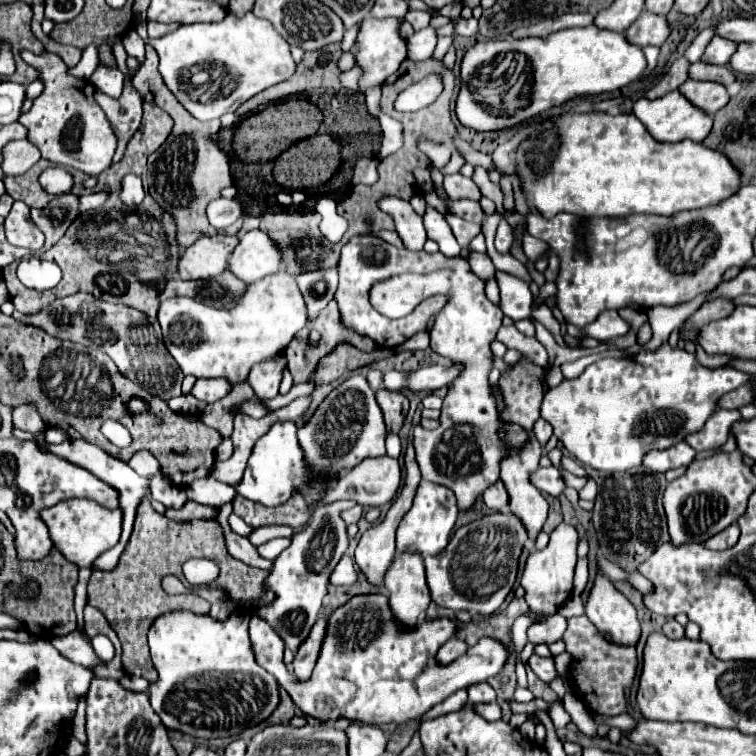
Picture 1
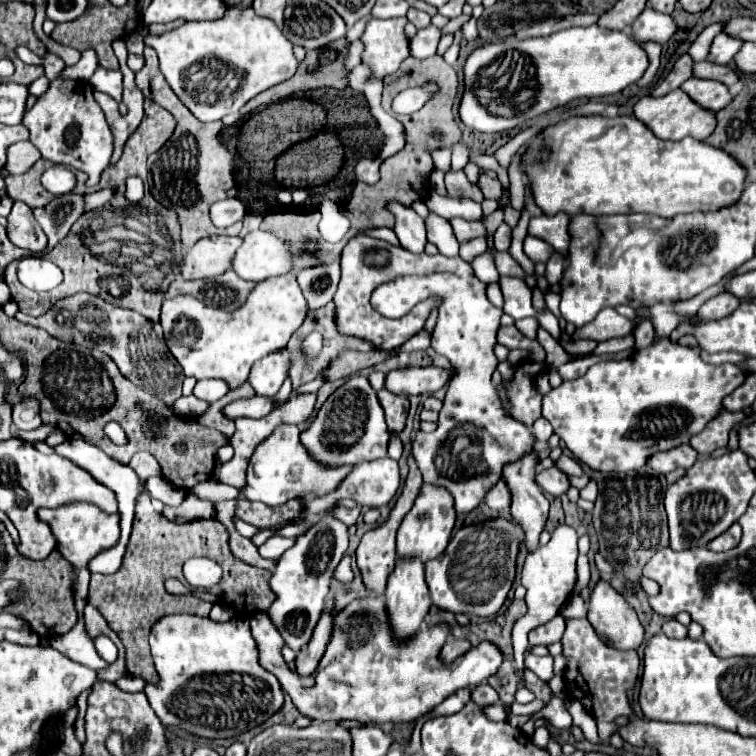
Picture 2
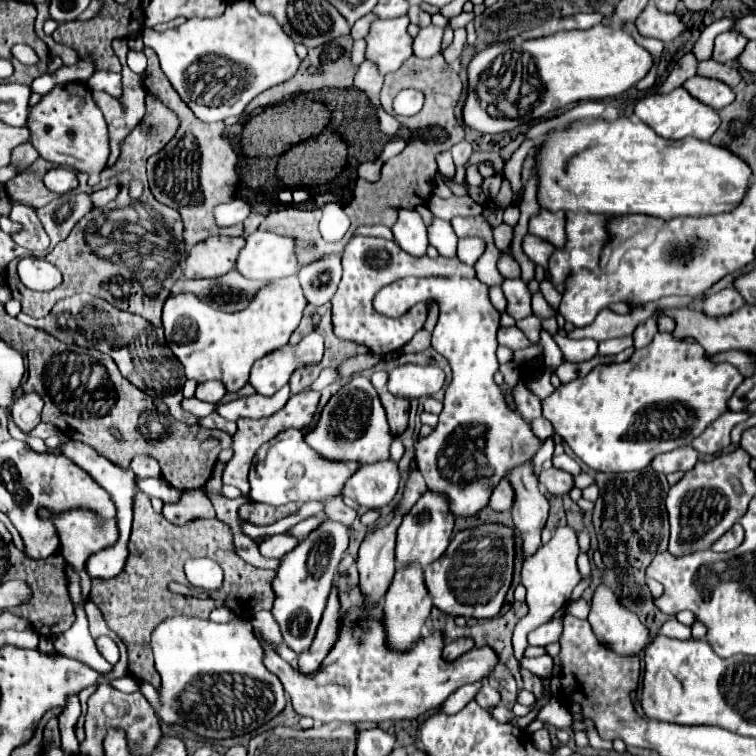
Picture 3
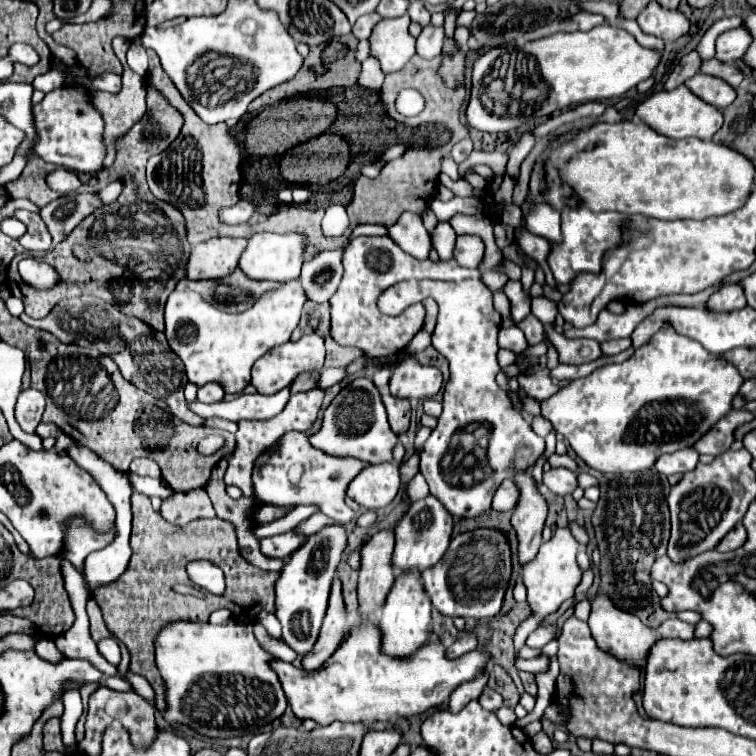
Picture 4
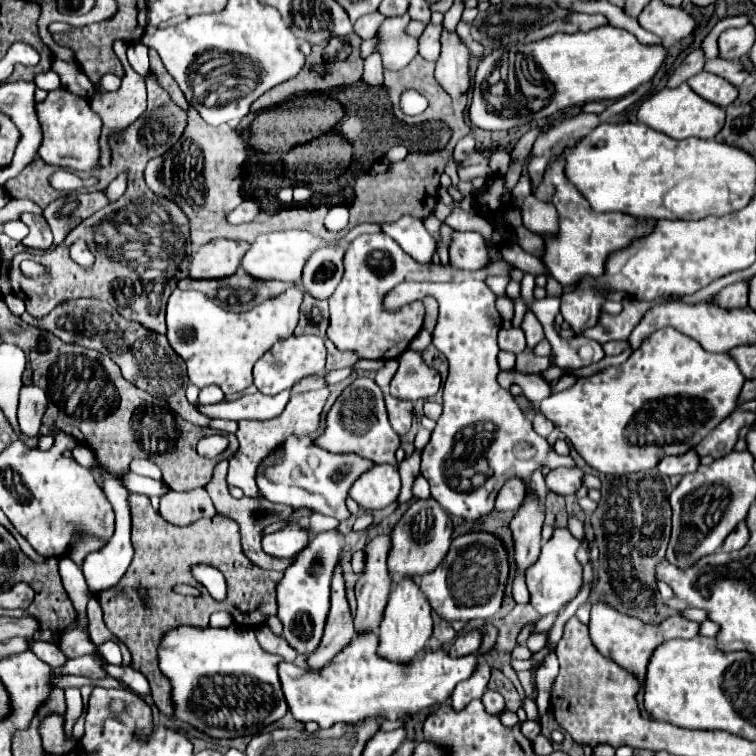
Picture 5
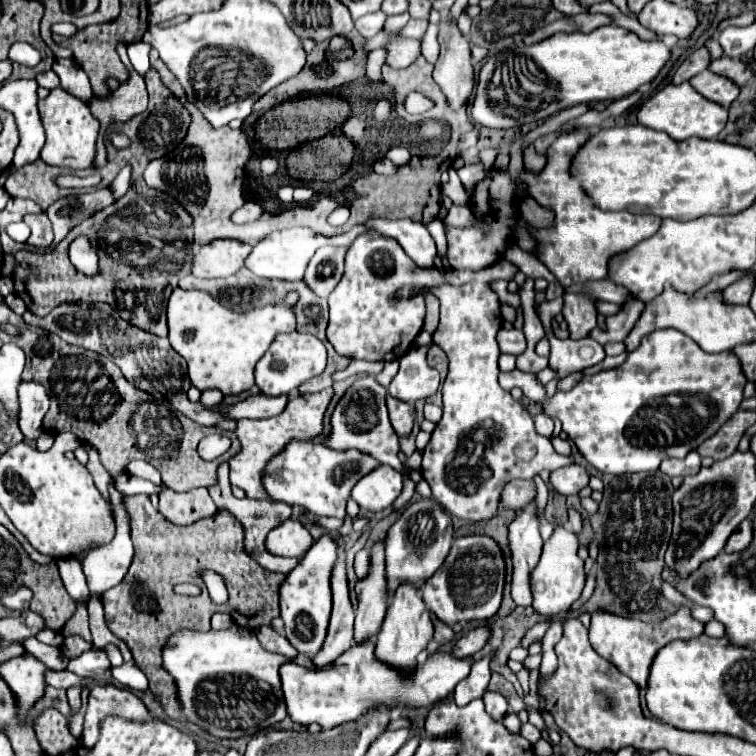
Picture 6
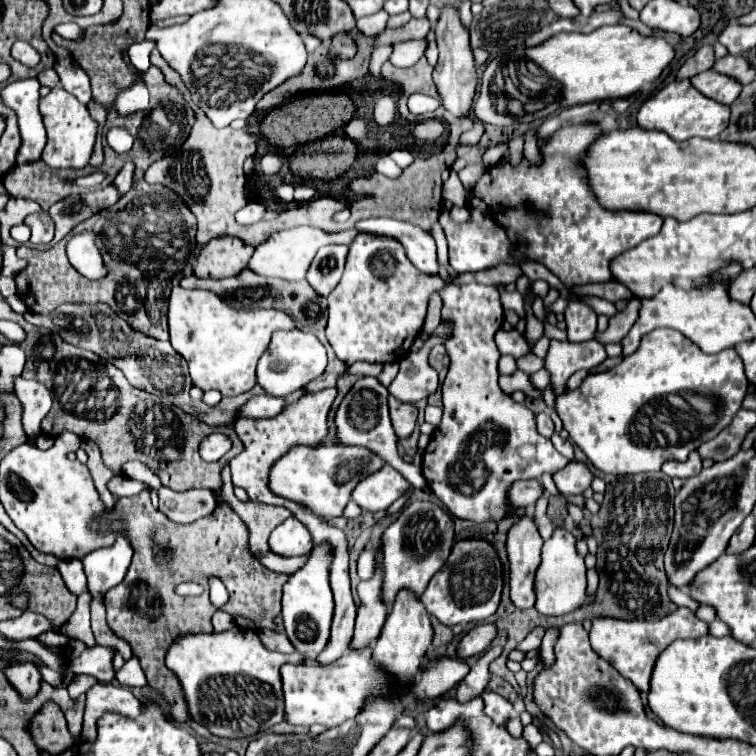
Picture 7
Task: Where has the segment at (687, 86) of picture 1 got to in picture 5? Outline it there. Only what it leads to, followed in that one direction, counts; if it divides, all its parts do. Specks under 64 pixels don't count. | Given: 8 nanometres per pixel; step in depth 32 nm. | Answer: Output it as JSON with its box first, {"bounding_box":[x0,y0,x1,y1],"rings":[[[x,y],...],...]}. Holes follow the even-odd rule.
{"bounding_box":[688,72,738,108],"rings":[[[700,72],[696,76],[692,76],[692,80],[688,80],[688,84],[692,86],[692,90],[696,94],[700,94],[704,100],[714,102],[722,108],[726,108],[728,104],[732,104],[738,96],[738,88],[728,84],[728,80],[710,74],[710,72]]]}

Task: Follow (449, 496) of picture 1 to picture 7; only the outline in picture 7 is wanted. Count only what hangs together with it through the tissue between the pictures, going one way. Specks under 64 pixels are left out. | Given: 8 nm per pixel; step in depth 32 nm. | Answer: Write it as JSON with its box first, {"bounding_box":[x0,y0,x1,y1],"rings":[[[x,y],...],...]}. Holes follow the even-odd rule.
{"bounding_box":[380,500,454,608],"rings":[[[416,500],[402,508],[400,516],[384,530],[380,550],[384,560],[384,604],[390,608],[400,590],[422,596],[428,580],[444,566],[454,544],[452,516],[432,500]]]}

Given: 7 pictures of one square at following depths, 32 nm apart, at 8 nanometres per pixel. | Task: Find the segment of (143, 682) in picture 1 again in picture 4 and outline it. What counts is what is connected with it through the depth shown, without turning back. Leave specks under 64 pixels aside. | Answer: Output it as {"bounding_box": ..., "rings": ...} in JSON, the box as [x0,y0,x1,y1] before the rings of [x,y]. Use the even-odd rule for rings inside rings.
{"bounding_box":[103,676,133,692],"rings":[[[118,676],[108,677],[106,681],[103,683],[103,685],[111,689],[122,691],[122,692],[133,691],[133,689],[131,689],[130,683]]]}

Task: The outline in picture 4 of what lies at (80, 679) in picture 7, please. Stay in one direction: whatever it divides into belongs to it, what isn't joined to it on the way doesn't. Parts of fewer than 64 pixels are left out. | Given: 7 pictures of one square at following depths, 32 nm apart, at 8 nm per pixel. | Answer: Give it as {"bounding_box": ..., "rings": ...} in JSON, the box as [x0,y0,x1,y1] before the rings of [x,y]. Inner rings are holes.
{"bounding_box":[62,688,82,752],"rings":[[[76,688],[68,690],[64,694],[64,714],[62,714],[62,736],[64,744],[68,746],[68,752],[76,750],[76,738],[74,738],[74,724],[82,716],[82,700],[80,692]]]}

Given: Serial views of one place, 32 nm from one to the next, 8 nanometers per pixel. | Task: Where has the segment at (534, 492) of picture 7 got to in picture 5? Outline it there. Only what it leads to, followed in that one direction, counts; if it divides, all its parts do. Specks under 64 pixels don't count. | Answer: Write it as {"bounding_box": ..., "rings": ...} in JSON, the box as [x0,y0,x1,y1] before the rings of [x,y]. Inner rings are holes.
{"bounding_box":[496,480,528,510],"rings":[[[508,480],[496,498],[496,510],[518,510],[520,504],[524,504],[526,500],[526,490],[528,486],[524,480]]]}

